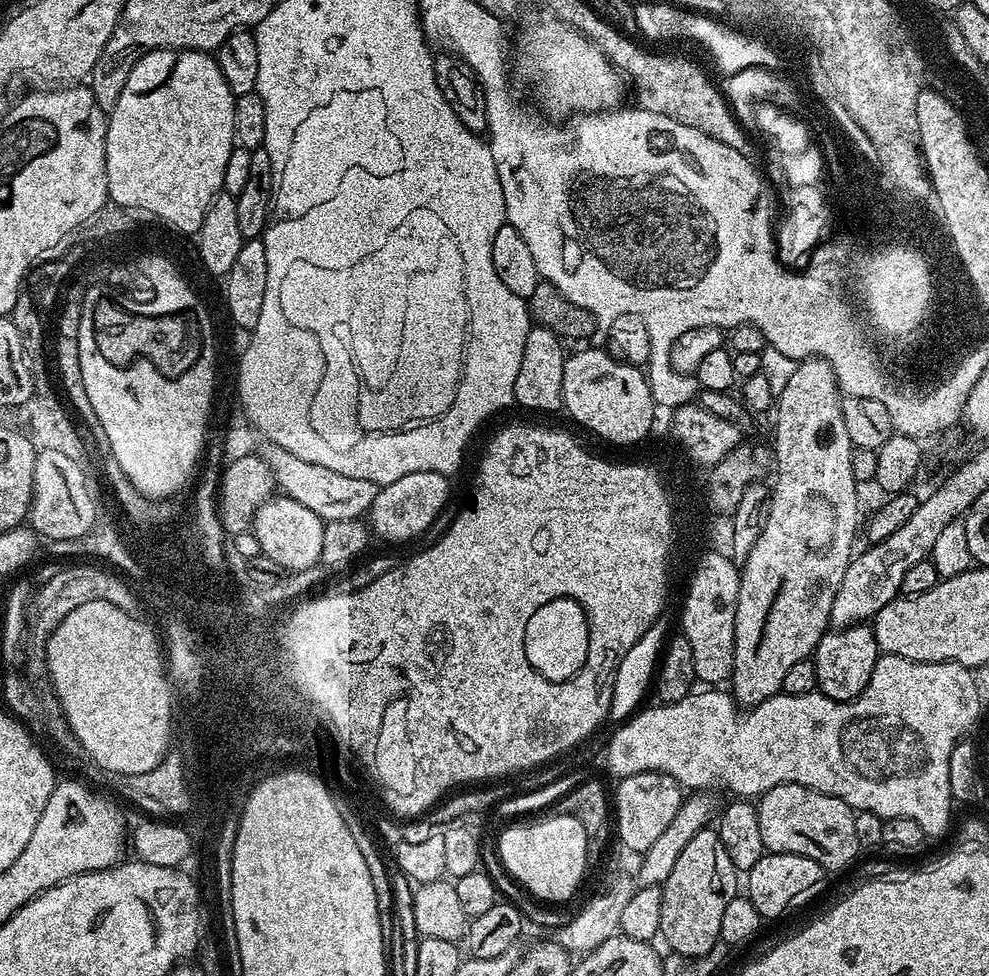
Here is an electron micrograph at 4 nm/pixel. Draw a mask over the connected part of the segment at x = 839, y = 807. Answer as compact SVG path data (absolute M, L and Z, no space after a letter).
M779 784L759 797L756 813L767 851L814 858L814 862L818 862L829 873L846 867L860 848L860 832L856 829L857 813L849 804L842 802L842 798L834 798L806 786Z

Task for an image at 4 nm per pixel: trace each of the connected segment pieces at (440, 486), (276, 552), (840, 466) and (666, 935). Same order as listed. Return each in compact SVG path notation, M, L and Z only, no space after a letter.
M419 472L406 474L406 478L398 478L398 482L383 485L377 491L372 508L366 514L371 531L376 532L384 540L412 540L429 531L440 513L449 507L449 477L437 472Z
M274 494L252 519L250 531L258 538L260 551L269 556L278 569L296 572L320 564L322 554L322 530L325 521L314 510L306 510L302 502L283 494Z
M809 358L799 361L794 370L794 374L791 375L790 382L787 383L784 391L779 396L775 397L774 413L776 412L776 444L774 443L774 477L776 476L776 484L771 485L772 501L770 502L770 519L766 521L766 530L762 530L762 538L758 538L758 542L754 542L754 546L750 550L750 554L743 557L742 567L740 568L740 589L738 590L738 614L734 618L734 666L732 667L732 679L730 681L730 691L737 703L740 706L755 706L762 701L767 700L769 696L777 695L783 689L786 682L786 673L794 667L794 662L802 662L809 659L815 653L818 642L824 637L825 632L829 631L832 619L830 618L830 609L834 607L834 597L838 594L838 586L842 586L842 577L846 574L846 566L852 561L854 555L854 547L852 543L856 540L856 523L860 520L860 496L858 491L858 485L854 478L854 470L850 470L850 462L852 461L852 443L850 442L850 434L846 434L846 422L842 422L842 406L840 405L842 399L842 393L840 386L836 382L836 376L832 373L831 366L828 365L827 360L821 360L819 358Z
M711 827L703 828L678 854L670 878L660 888L662 894L662 922L660 936L672 947L671 951L678 956L701 956L721 943L722 913L730 898L738 895L736 888L738 873L726 846L722 846L719 831Z

